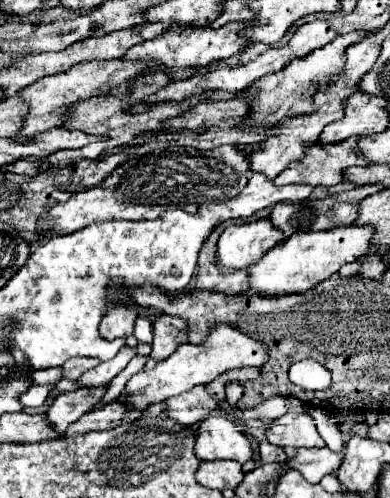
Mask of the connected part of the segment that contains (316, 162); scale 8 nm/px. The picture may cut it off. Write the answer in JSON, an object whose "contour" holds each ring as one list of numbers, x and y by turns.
{"contour":[[352,136,340,144,320,146,314,144,308,148,306,158,300,162,290,162,278,178,274,178,276,186,284,184,308,184,308,186,332,186,342,182,342,172,350,166,362,166,364,160,356,148,358,138]]}

